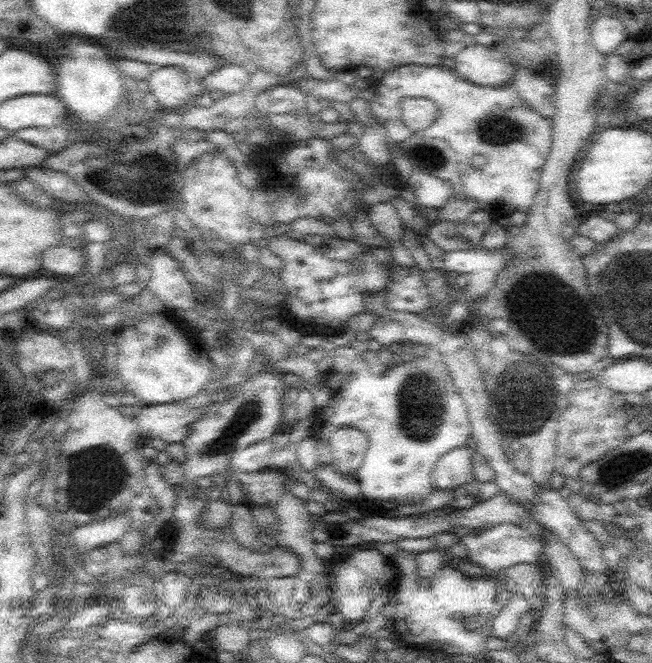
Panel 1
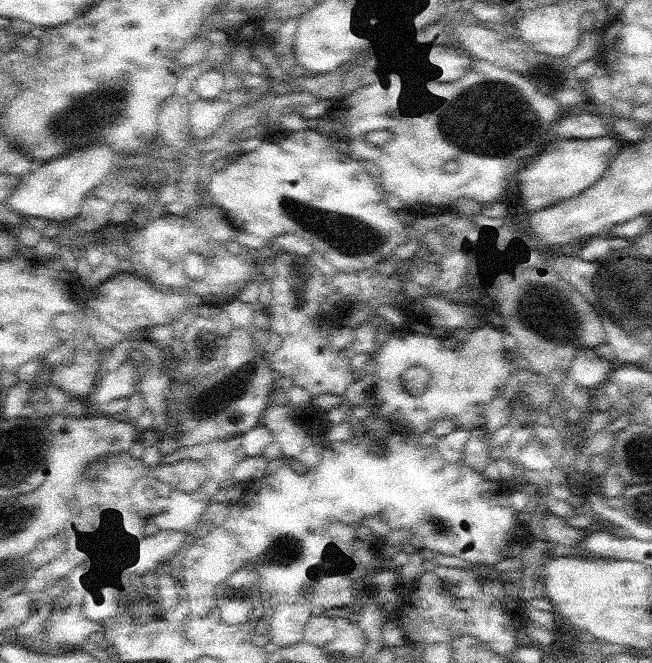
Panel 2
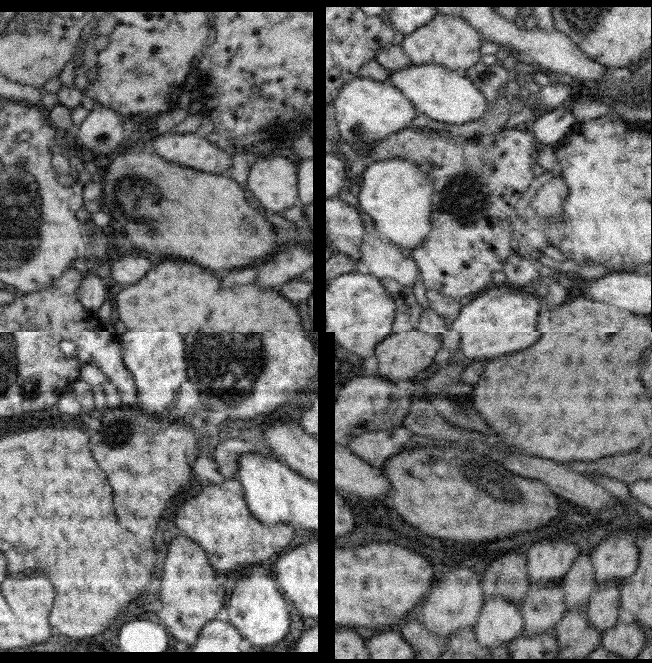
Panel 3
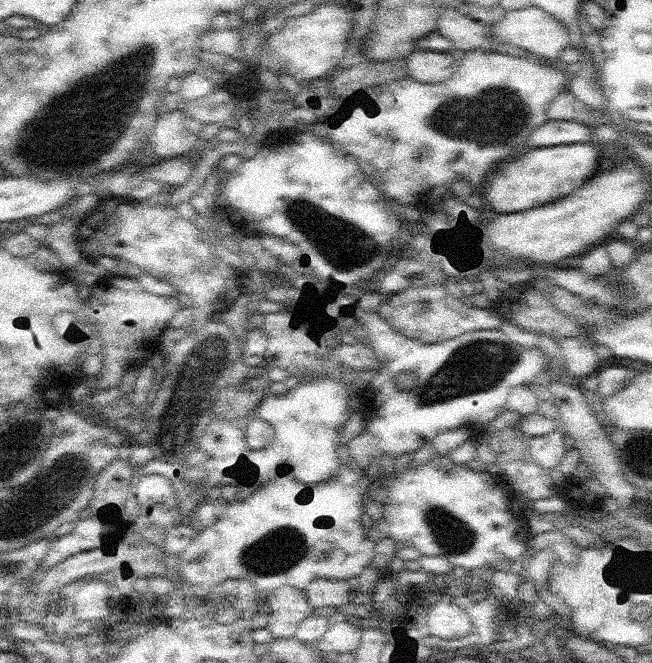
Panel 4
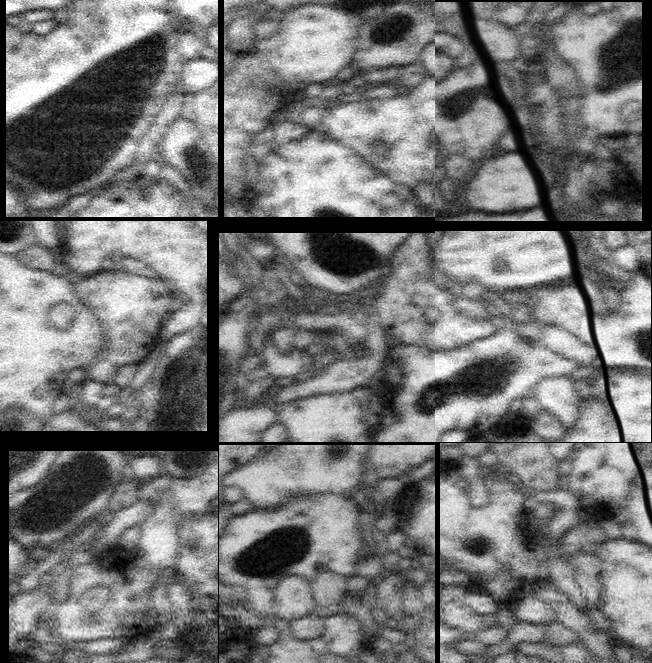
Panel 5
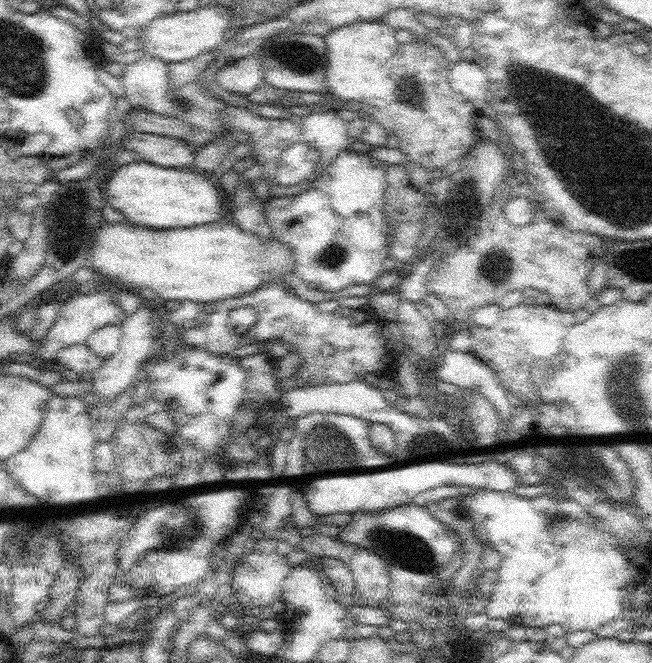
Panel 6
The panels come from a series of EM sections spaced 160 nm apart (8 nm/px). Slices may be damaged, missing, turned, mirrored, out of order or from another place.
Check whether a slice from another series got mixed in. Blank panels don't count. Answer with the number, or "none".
3

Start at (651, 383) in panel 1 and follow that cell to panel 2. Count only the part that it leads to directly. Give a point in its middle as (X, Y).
(590, 370)

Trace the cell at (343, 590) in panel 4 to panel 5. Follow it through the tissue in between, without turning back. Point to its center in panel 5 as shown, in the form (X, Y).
(330, 589)

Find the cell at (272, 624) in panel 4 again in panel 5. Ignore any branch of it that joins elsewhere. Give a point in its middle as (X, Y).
(295, 597)

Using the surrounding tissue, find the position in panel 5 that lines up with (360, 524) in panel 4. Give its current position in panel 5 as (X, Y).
(369, 524)

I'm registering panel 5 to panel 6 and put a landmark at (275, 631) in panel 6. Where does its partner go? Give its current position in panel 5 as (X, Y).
(382, 647)

